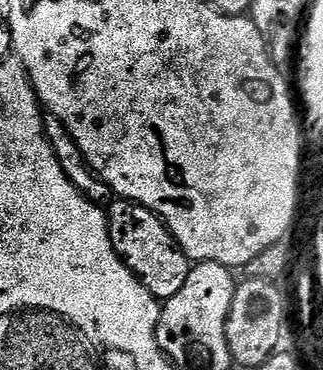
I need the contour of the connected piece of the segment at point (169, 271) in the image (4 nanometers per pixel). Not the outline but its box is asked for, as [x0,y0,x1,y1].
[105,200,193,300]

